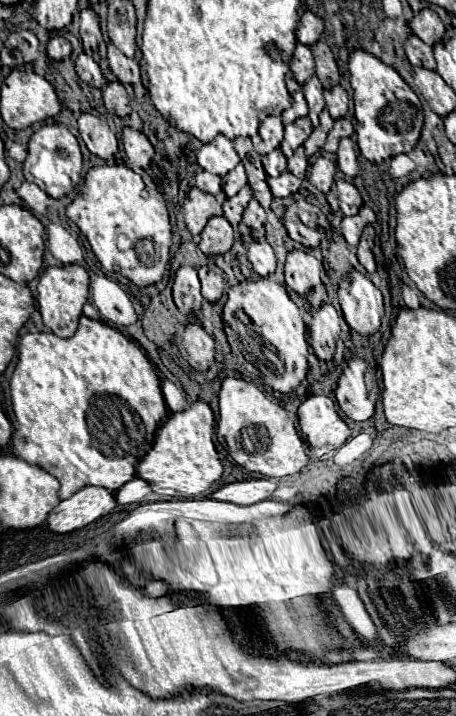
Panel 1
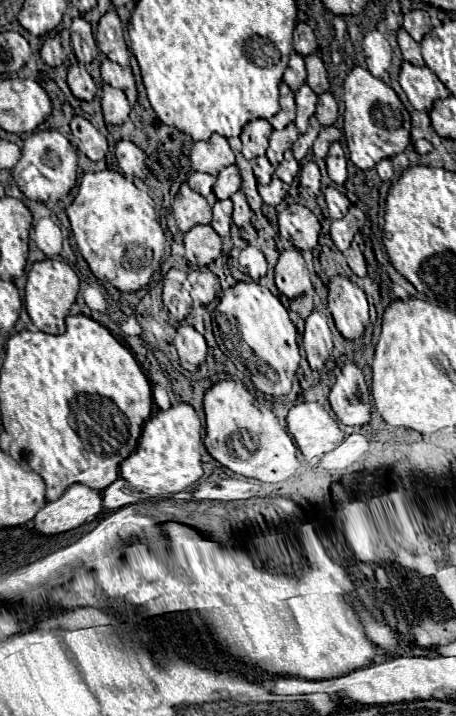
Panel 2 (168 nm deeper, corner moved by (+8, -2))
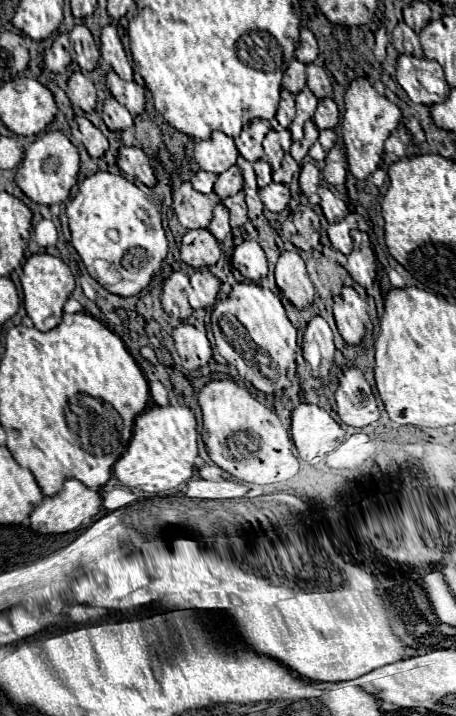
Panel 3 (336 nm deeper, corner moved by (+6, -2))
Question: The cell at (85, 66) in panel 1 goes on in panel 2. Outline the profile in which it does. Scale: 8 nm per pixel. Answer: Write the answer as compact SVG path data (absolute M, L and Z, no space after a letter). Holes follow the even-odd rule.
M71 66L67 72L67 84L73 92L73 96L77 96L79 100L91 100L97 92L97 86L93 82L93 78L89 76L89 72L81 66Z

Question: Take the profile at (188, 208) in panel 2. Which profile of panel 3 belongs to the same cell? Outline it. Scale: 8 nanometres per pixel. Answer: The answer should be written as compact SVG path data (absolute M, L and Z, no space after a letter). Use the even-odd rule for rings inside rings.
M183 182L179 190L173 192L173 210L179 222L185 228L207 228L213 218L213 204L211 200L193 190L191 182Z

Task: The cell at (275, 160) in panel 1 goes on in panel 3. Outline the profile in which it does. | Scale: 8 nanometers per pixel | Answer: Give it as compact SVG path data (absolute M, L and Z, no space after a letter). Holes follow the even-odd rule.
M258 160L253 163L255 174L257 174L257 184L267 186L272 182L272 169L265 160Z

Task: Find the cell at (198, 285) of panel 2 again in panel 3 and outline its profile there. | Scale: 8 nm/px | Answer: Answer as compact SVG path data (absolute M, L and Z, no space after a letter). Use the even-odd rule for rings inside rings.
M201 268L201 270L197 270L191 276L191 286L193 286L197 298L201 300L203 308L209 308L209 306L215 304L217 292L219 292L219 284L221 282L207 268Z

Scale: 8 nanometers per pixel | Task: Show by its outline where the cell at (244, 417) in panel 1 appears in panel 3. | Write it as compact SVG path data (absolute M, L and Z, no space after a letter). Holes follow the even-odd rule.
M213 380L199 390L199 406L203 412L201 438L207 446L207 454L219 468L229 472L231 476L251 484L273 484L289 480L299 472L299 460L295 458L295 444L291 436L287 434L279 418L269 408L259 404L249 390L237 386L233 380Z

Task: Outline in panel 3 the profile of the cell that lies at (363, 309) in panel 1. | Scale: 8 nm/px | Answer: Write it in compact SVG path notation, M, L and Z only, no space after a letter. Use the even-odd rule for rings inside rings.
M343 288L341 294L333 296L333 302L333 314L339 334L347 344L359 344L365 334L367 302L353 288Z

